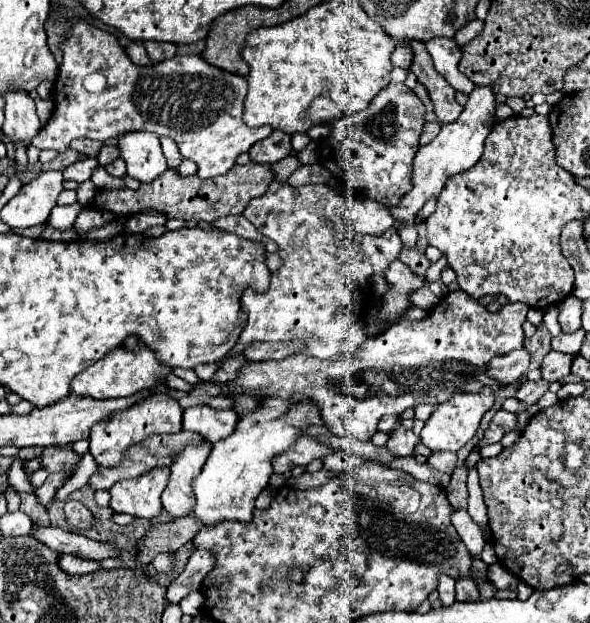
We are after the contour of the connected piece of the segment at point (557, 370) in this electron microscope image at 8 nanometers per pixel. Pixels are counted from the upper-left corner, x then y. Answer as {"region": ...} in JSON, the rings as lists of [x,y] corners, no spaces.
{"region":[[[550,350],[548,356],[542,362],[542,378],[548,380],[548,382],[558,382],[560,378],[564,378],[564,376],[570,374],[572,360],[574,360],[572,354]]]}

